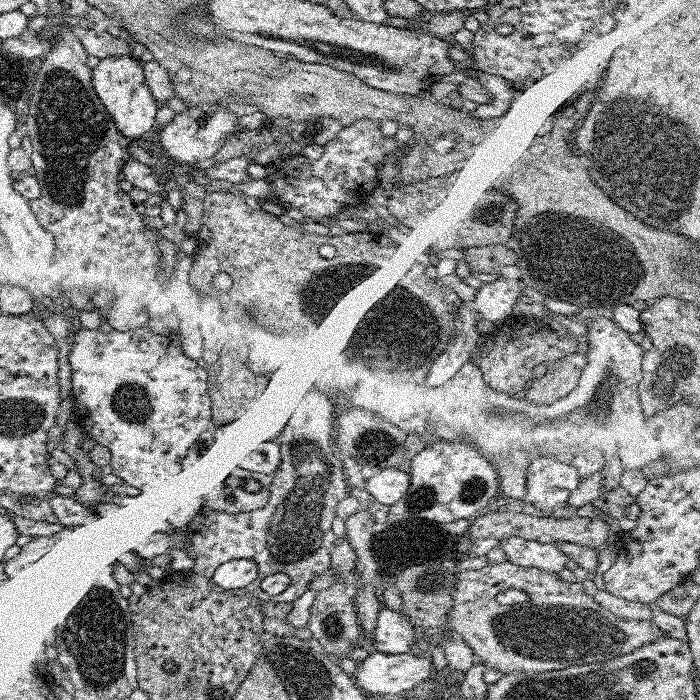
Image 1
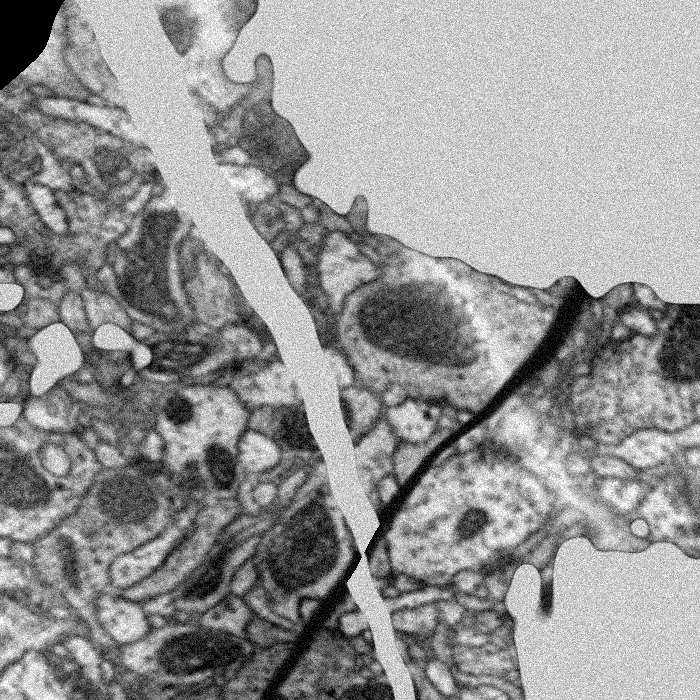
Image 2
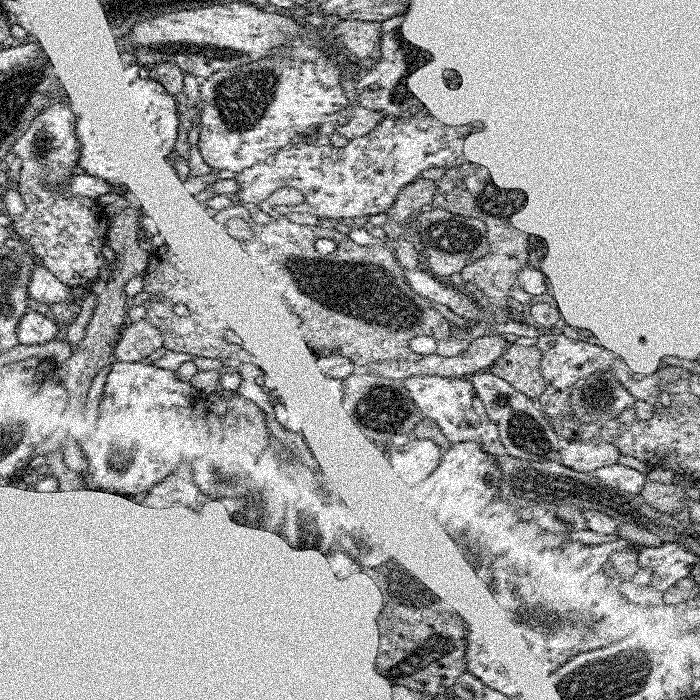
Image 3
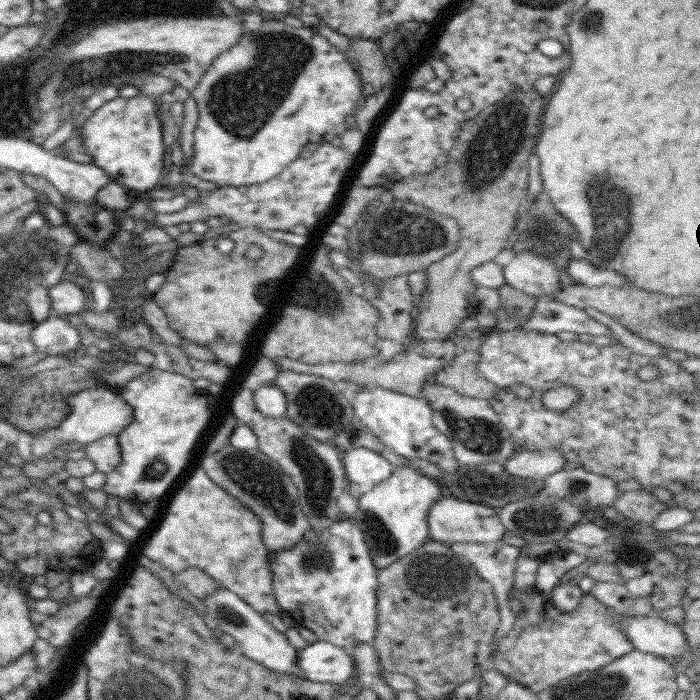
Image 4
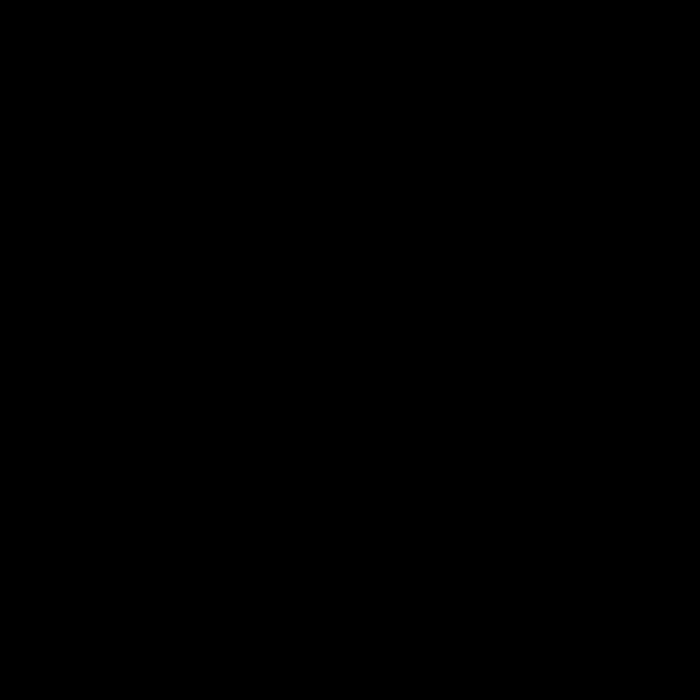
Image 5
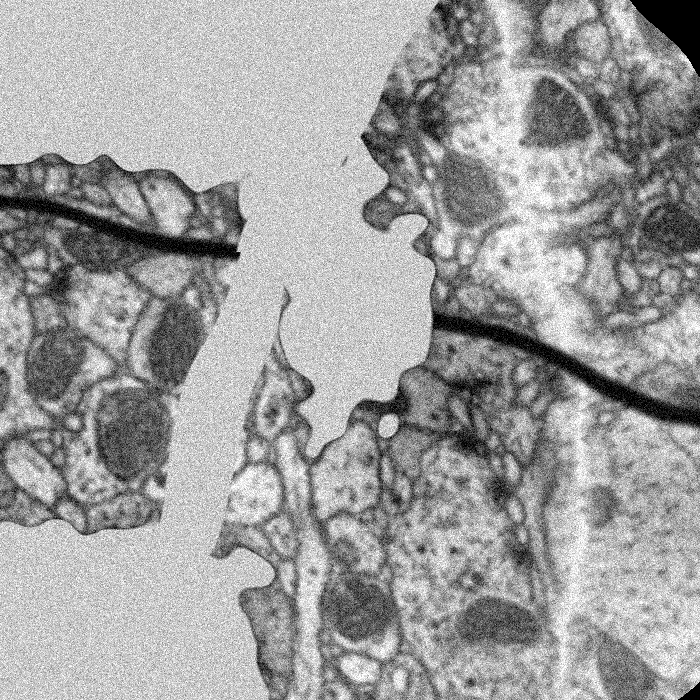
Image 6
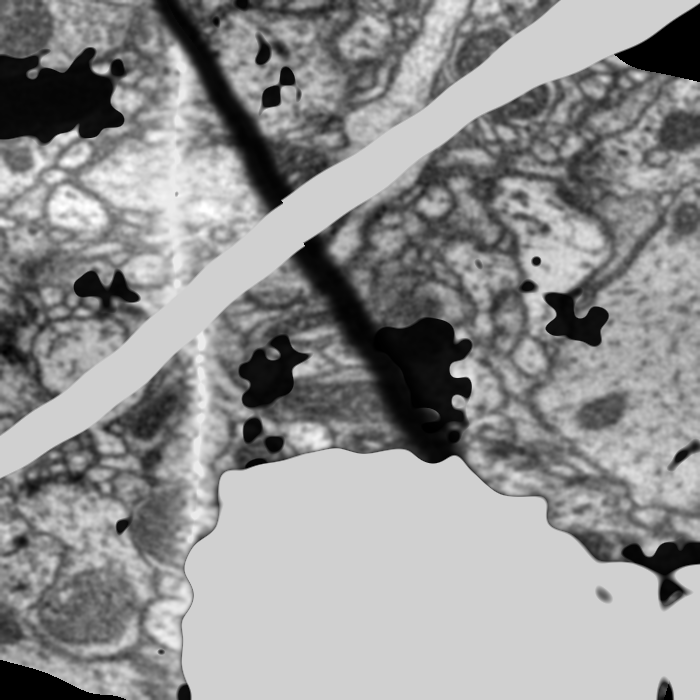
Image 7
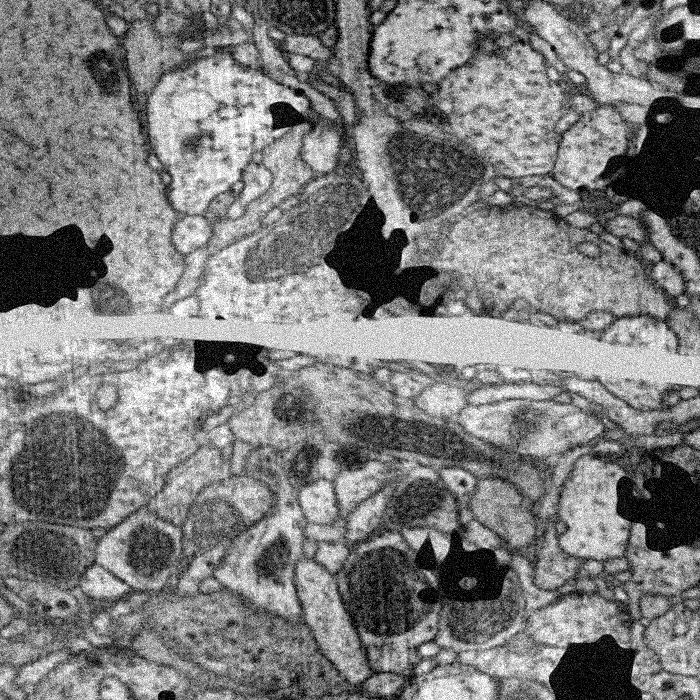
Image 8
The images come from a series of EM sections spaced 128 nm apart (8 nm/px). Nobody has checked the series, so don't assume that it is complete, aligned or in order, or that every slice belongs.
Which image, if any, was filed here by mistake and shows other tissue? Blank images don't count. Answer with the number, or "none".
none

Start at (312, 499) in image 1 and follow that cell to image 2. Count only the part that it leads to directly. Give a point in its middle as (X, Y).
(307, 556)

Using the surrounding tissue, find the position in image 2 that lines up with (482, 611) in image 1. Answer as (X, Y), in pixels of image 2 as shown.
(64, 494)

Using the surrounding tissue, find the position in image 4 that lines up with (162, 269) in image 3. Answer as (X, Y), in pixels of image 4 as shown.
(192, 267)

